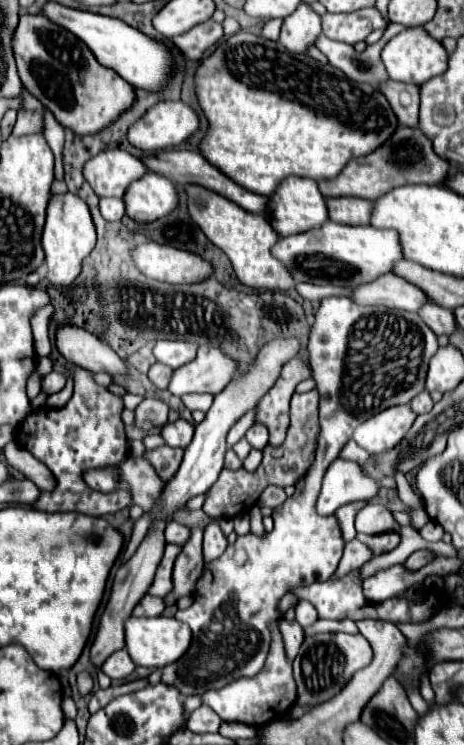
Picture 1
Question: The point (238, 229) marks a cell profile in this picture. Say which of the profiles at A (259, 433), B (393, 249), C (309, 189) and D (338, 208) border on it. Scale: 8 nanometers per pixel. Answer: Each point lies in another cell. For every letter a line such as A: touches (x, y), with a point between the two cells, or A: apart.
A: apart
B: touches (281, 262)
C: touches (272, 228)
D: apart

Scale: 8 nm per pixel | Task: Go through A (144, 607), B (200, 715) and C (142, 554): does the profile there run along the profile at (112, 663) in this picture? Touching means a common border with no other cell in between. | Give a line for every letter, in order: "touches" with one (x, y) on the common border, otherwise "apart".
A: apart
B: apart
C: touches (109, 656)

